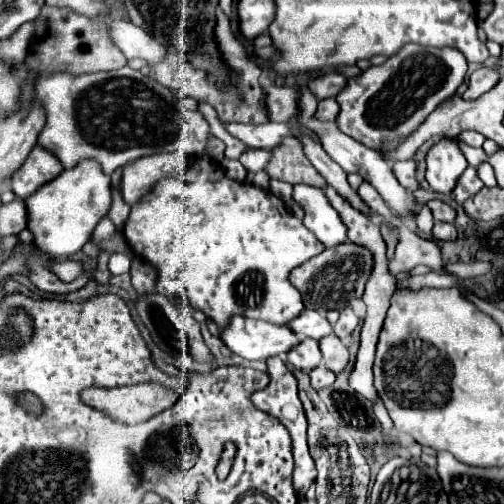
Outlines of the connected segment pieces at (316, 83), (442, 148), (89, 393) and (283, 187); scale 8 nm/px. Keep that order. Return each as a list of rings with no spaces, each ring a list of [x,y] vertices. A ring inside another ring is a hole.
[[[331,71],[331,73],[325,73],[325,75],[319,75],[319,77],[311,77],[307,87],[311,89],[311,93],[319,99],[325,99],[325,97],[337,97],[337,93],[347,85],[347,79],[337,73],[337,71]]]
[[[441,137],[427,153],[427,181],[437,193],[451,193],[457,177],[467,169],[457,139]]]
[[[141,383],[141,385],[131,385],[131,387],[113,387],[113,389],[103,389],[103,387],[89,387],[81,391],[81,399],[83,403],[107,413],[109,417],[113,417],[115,421],[121,423],[139,423],[145,421],[165,409],[169,409],[171,405],[175,405],[177,401],[177,393],[173,389],[167,389],[163,385],[155,385],[155,383]]]
[[[271,179],[271,193],[281,197],[283,201],[291,201],[291,185],[283,183],[283,181],[273,181]]]

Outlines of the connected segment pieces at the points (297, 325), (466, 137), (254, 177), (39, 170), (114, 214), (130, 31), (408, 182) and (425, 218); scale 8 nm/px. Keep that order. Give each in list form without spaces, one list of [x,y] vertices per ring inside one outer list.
[[[305,309],[301,315],[297,315],[293,321],[287,323],[287,327],[299,337],[303,335],[303,337],[311,337],[317,341],[333,331],[329,321],[321,313],[311,311],[311,309]]]
[[[461,131],[459,139],[469,147],[481,147],[485,141],[485,137],[481,137],[481,133],[475,133],[475,131]]]
[[[247,173],[245,177],[245,183],[249,185],[255,185],[255,187],[261,187],[261,189],[269,189],[269,175],[267,173]]]
[[[35,145],[33,151],[29,153],[29,157],[25,159],[25,165],[21,165],[21,169],[13,175],[11,189],[19,199],[27,199],[41,185],[55,179],[61,171],[63,171],[63,167],[57,161],[57,157],[53,157],[53,153]]]
[[[115,189],[115,191],[113,191],[113,203],[111,203],[111,209],[109,209],[109,217],[111,217],[111,221],[115,223],[117,231],[123,229],[123,225],[125,225],[125,221],[127,221],[127,215],[129,215],[129,209],[131,209],[131,207],[123,201],[121,191]]]
[[[111,21],[109,37],[125,53],[127,59],[139,57],[145,59],[149,65],[155,65],[157,61],[161,61],[161,57],[165,57],[165,49],[161,49],[161,45],[157,45],[157,41],[153,41],[147,31],[133,25],[131,21]]]
[[[397,161],[393,165],[393,173],[397,177],[397,181],[409,189],[409,191],[415,191],[419,187],[417,179],[415,179],[415,161]]]
[[[421,209],[421,213],[419,213],[419,217],[417,217],[417,227],[421,229],[421,231],[425,231],[429,237],[433,237],[433,233],[431,233],[431,229],[433,229],[433,215],[429,213],[429,209]]]

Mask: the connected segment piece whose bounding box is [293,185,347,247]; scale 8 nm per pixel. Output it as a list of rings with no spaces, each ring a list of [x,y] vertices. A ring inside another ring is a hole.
[[[295,185],[293,187],[293,199],[305,209],[305,227],[325,245],[325,247],[337,247],[345,243],[347,229],[337,217],[337,211],[325,201],[319,187],[311,185]]]

